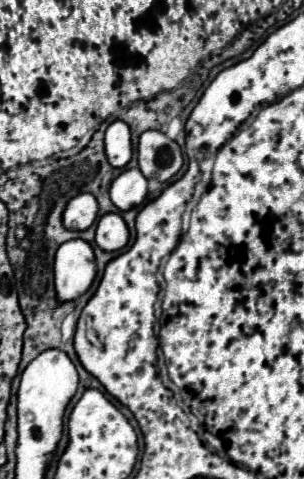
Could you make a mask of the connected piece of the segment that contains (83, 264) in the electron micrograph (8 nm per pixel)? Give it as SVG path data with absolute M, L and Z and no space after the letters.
M85 240L63 242L55 254L55 290L61 302L75 300L95 278L93 248Z

